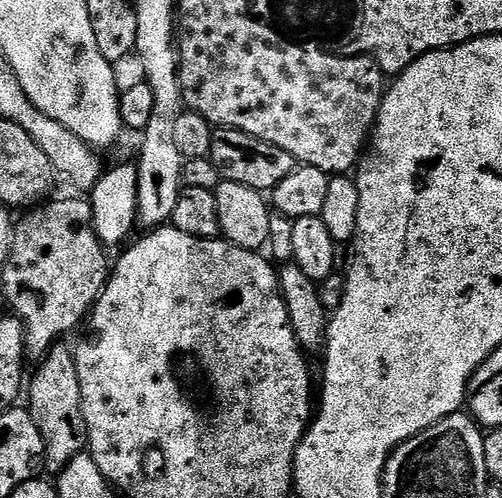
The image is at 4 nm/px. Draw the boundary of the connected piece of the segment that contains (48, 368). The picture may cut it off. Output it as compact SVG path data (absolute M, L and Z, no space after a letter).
M53 350L39 361L40 369L31 373L26 388L26 407L42 434L47 467L62 470L88 446L88 427L82 410L82 390L78 380L76 357L71 351Z

